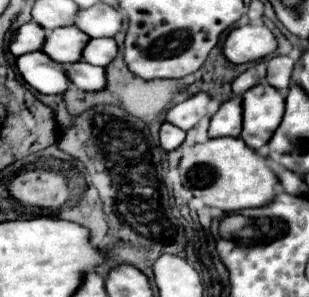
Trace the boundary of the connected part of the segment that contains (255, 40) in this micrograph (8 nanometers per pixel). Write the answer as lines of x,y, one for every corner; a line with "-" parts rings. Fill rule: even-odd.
246,24
234,28
224,40
224,56
232,64
262,60
276,50
276,38
264,24

